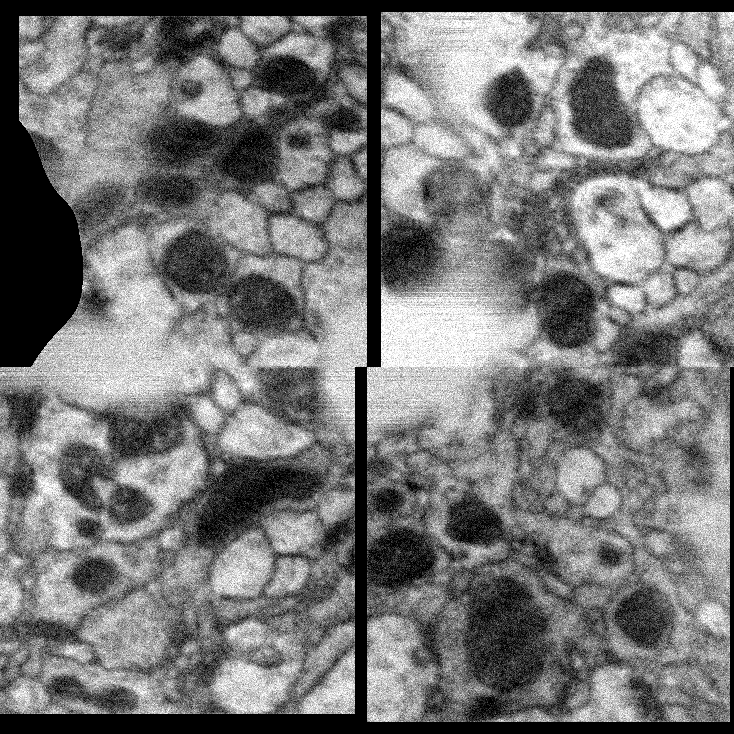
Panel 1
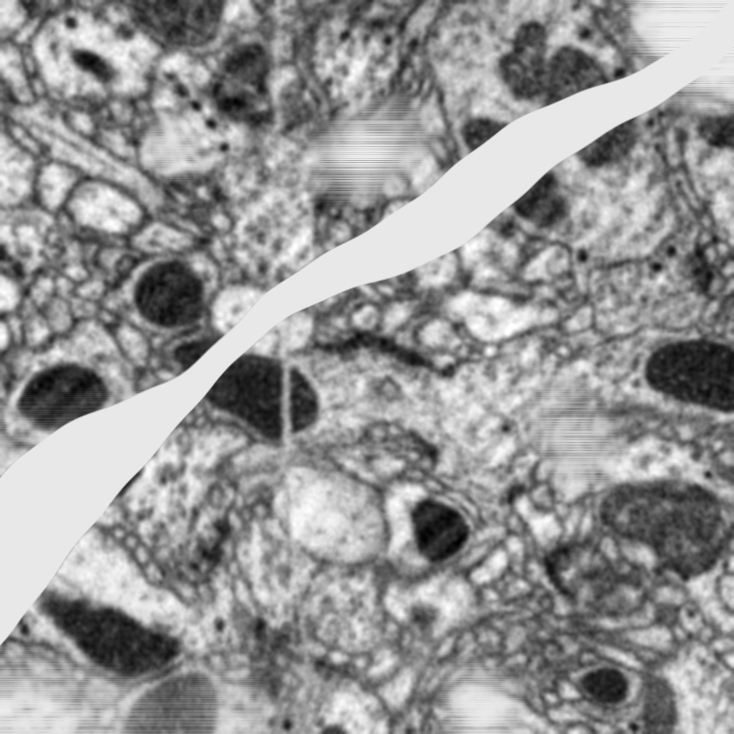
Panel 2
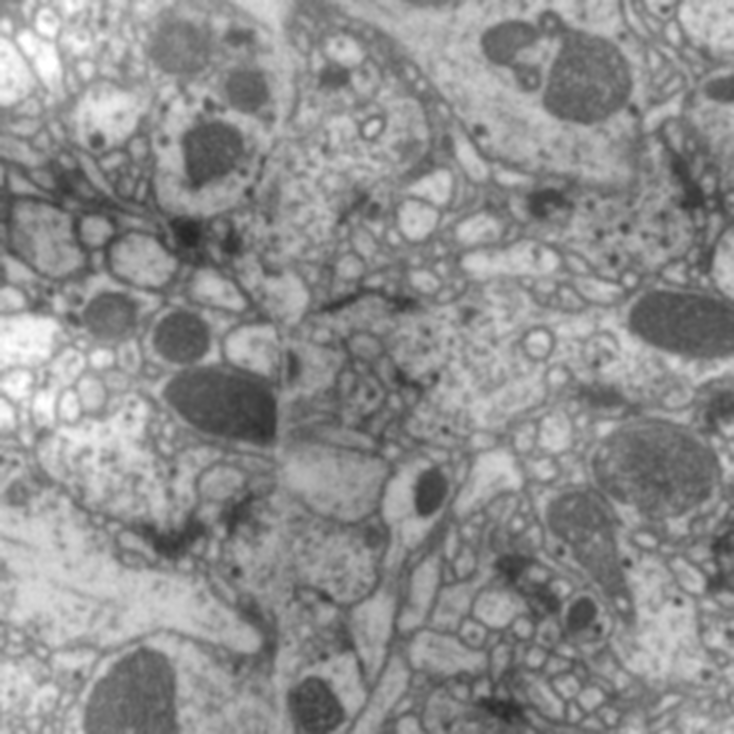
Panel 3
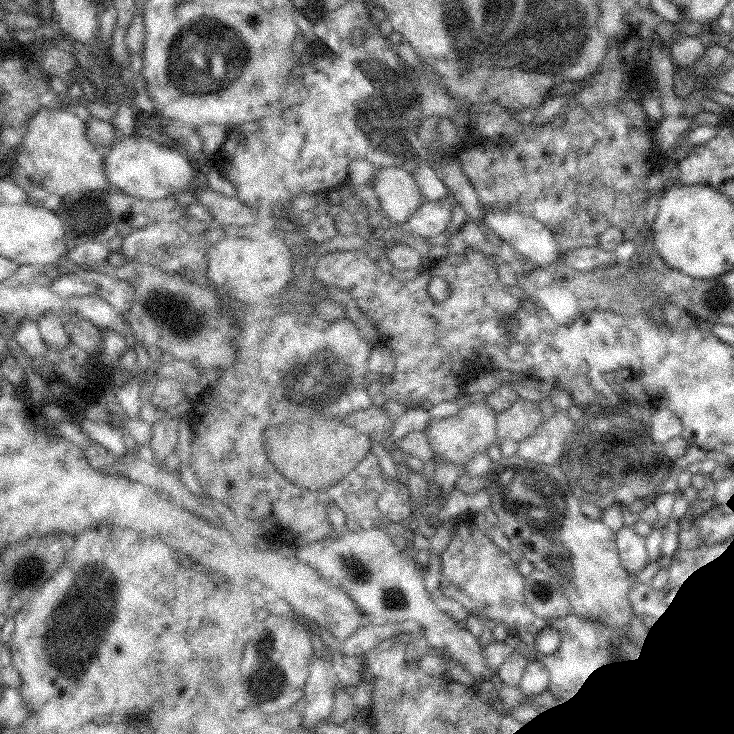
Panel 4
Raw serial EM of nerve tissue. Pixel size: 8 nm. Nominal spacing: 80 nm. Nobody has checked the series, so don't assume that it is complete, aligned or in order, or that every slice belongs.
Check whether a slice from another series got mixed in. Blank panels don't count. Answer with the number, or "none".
1

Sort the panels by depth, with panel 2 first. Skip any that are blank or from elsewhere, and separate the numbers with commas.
2, 3, 4

